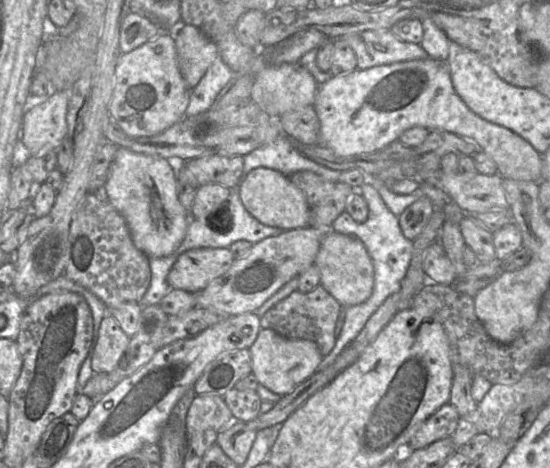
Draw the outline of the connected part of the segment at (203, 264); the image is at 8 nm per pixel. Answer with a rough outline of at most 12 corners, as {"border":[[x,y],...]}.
{"border":[[195,248],[172,266],[170,289],[197,293],[235,261],[229,248]]}

